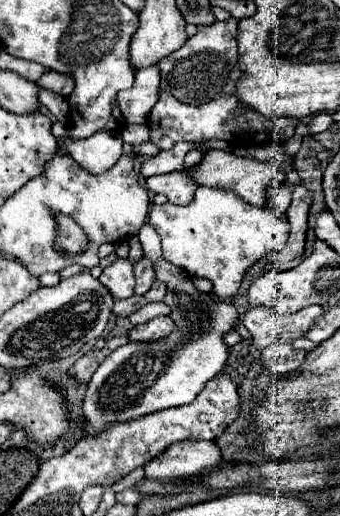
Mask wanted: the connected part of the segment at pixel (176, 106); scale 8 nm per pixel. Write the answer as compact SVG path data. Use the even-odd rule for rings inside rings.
M231 17L207 27L197 27L197 33L189 37L179 51L159 61L161 91L147 121L151 141L157 147L171 149L179 141L201 143L207 139L255 147L255 143L285 143L293 137L293 119L265 119L265 115L237 99L235 85L243 77L237 55L237 23L239 21Z

